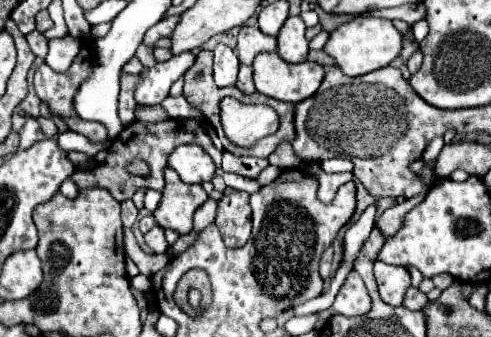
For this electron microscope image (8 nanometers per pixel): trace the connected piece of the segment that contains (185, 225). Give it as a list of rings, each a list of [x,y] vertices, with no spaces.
[[[174,168],[164,170],[166,186],[162,190],[162,200],[154,210],[156,224],[176,230],[178,234],[188,234],[192,230],[192,216],[208,200],[208,194],[200,184],[186,184],[180,180]]]

